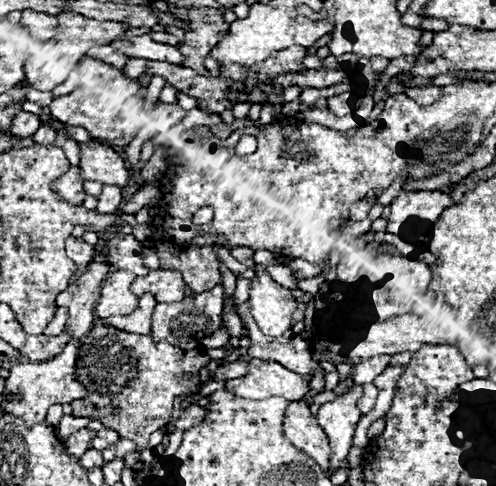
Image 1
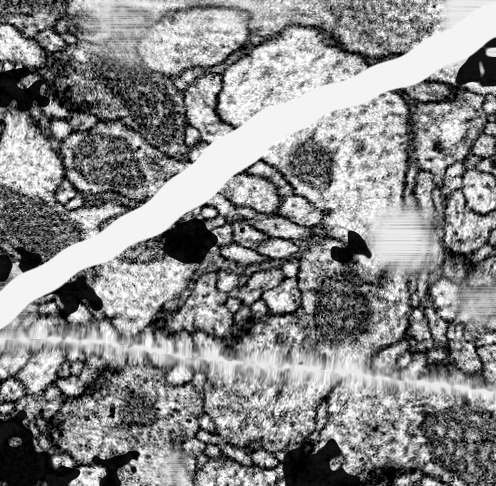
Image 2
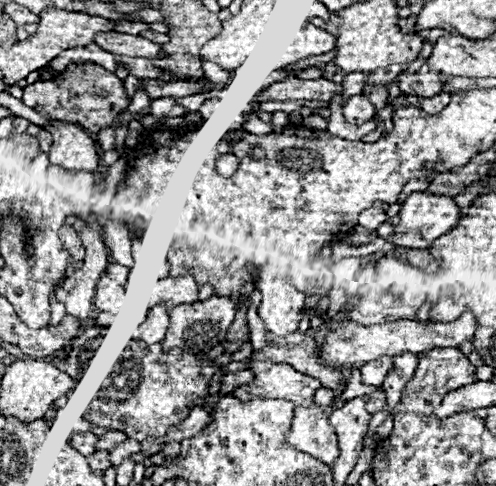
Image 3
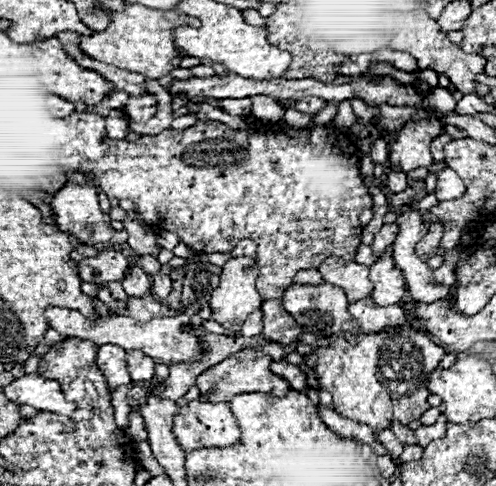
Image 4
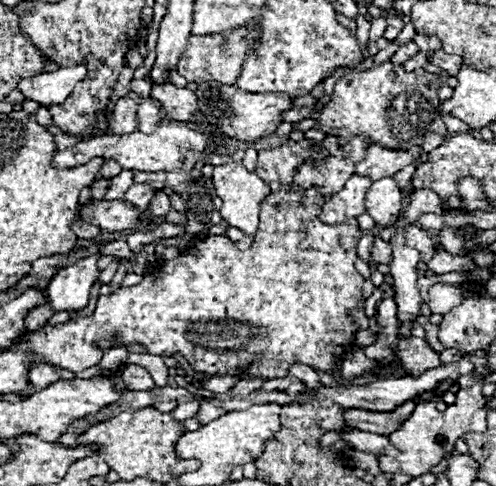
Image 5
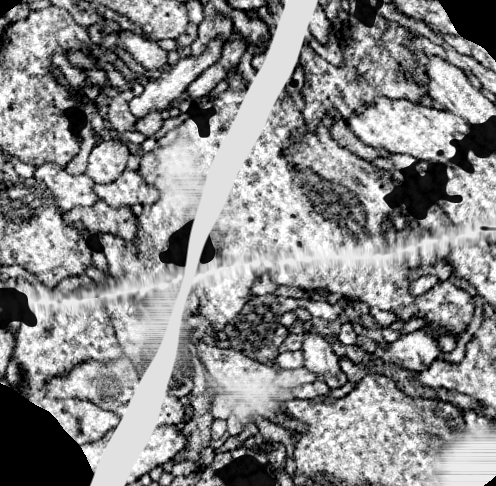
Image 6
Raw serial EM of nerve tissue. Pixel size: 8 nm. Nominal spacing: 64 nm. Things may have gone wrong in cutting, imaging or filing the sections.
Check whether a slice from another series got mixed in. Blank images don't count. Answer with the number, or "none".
2

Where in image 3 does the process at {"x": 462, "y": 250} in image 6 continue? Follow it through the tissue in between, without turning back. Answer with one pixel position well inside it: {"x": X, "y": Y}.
{"x": 454, "y": 55}

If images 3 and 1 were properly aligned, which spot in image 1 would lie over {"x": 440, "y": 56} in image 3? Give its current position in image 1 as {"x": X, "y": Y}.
{"x": 438, "y": 50}

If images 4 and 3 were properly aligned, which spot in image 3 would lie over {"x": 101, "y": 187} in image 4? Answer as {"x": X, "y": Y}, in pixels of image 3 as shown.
{"x": 401, "y": 189}

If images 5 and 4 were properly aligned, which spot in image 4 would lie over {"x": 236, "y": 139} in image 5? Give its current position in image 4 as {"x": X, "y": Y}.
{"x": 235, "y": 348}

